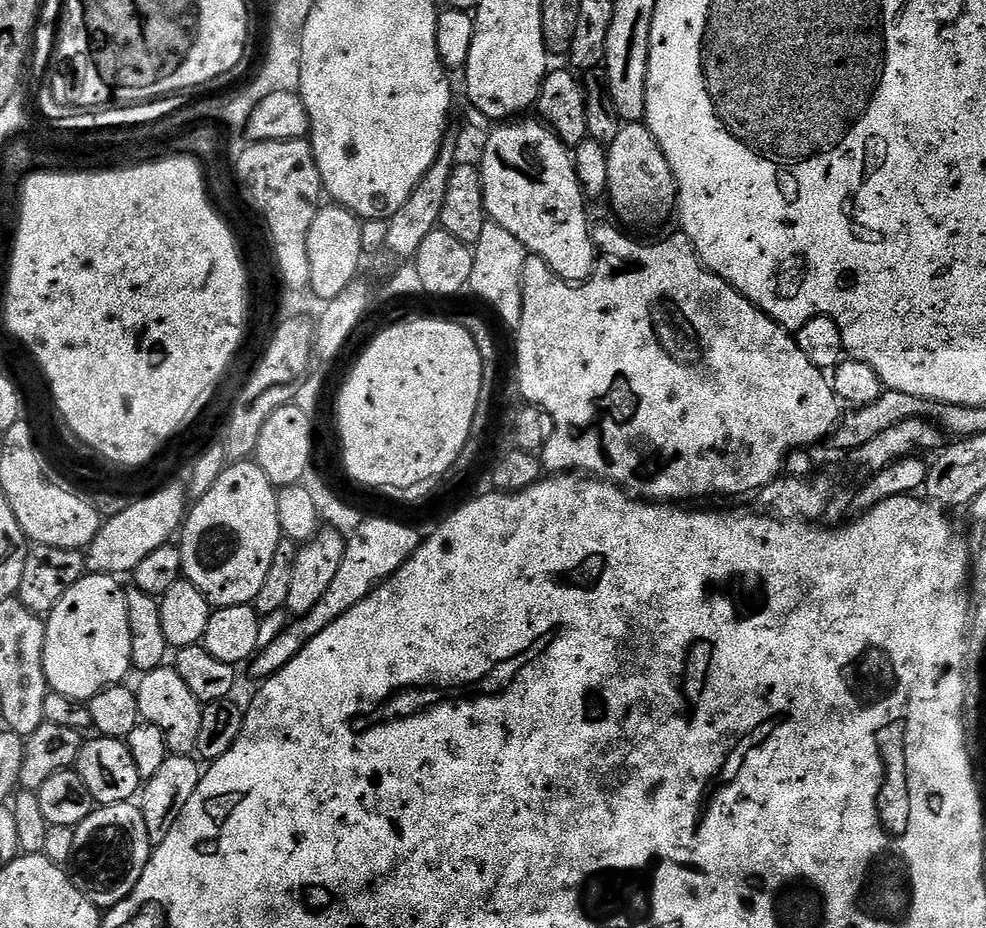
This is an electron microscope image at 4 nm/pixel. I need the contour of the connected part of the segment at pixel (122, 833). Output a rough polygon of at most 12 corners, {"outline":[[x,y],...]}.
{"outline":[[135,803],[93,807],[70,875],[95,908],[138,886],[153,847]]}

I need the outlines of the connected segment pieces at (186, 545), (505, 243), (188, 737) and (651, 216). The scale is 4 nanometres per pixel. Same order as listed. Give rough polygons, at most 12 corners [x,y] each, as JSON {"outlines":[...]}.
{"outlines":[[[232,462],[187,509],[182,576],[252,604],[282,538],[277,485]],[[489,222],[468,288],[512,330],[522,318],[530,253]],[[175,667],[143,673],[140,719],[192,756],[203,707]],[[643,122],[607,145],[606,200],[628,224],[678,208],[676,179]]]}

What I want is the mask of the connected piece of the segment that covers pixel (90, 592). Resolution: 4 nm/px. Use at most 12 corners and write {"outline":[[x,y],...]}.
{"outline":[[85,574],[44,625],[49,689],[87,702],[133,671],[125,585]]}

